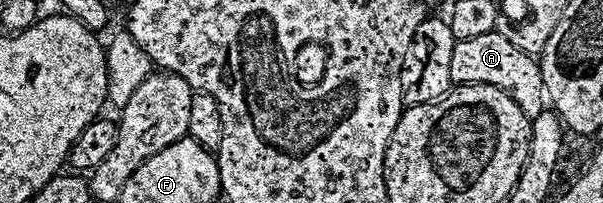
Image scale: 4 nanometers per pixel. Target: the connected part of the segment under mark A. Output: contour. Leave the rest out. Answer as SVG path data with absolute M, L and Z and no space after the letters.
M501 33L475 36L462 42L454 41L451 52L451 80L454 84L491 84L507 92L507 96L511 96L511 100L515 100L515 104L519 104L519 108L523 108L523 112L531 120L539 116L539 112L547 106L547 95L538 59L515 48L515 44L511 44L509 34Z

